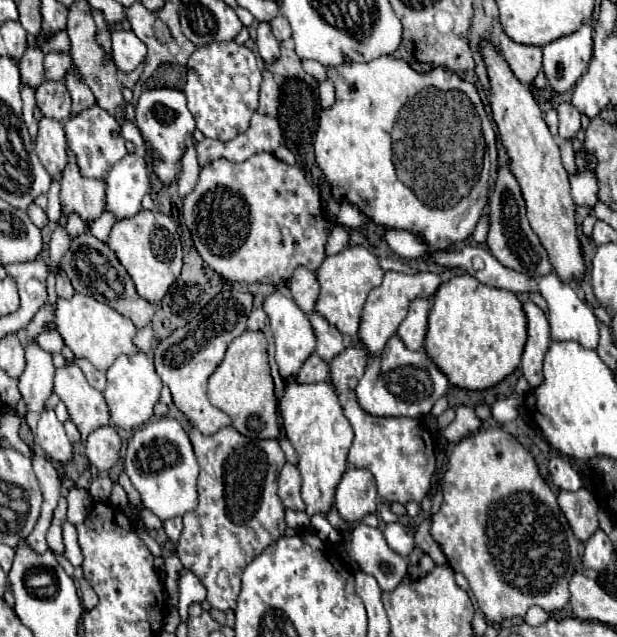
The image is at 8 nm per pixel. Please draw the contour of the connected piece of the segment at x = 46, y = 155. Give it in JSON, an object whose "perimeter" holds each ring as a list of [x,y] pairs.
{"perimeter":[[[41,118],[39,134],[35,140],[35,152],[41,164],[51,174],[51,178],[61,178],[61,172],[67,164],[65,148],[67,148],[67,142],[65,142],[63,124],[53,118]]]}

